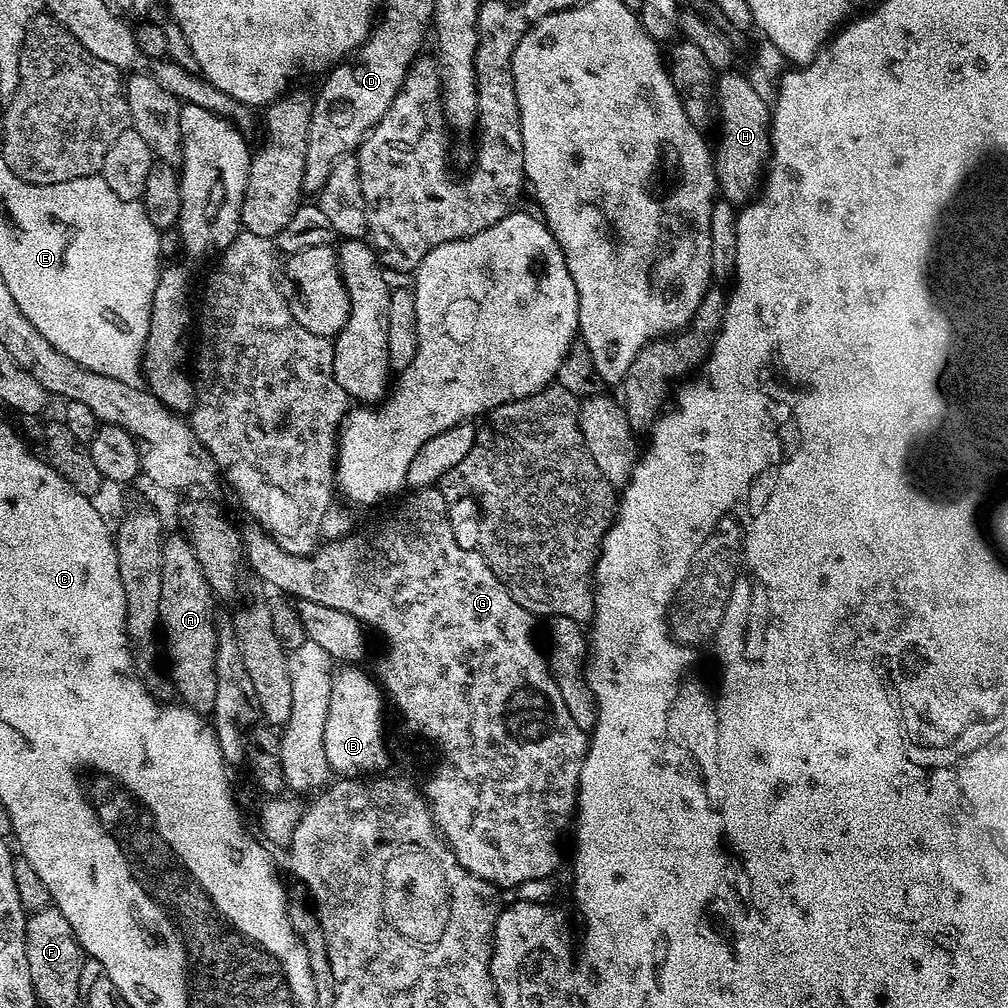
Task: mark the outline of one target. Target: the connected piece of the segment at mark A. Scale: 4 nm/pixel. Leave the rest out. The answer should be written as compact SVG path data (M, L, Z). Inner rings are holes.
M165 535L162 546L162 602L160 603L160 626L162 644L168 647L166 668L175 695L187 707L201 714L211 713L214 706L214 686L216 685L216 633L218 615L216 616L217 597L212 595L194 558L187 535Z

